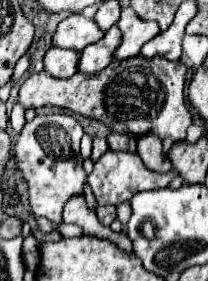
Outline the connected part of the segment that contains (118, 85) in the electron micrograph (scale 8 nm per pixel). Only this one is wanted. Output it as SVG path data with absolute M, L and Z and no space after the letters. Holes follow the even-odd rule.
M131 57L127 61L111 61L101 73L83 75L75 73L71 79L51 79L45 71L29 75L19 89L19 103L29 109L45 105L67 107L73 113L91 117L107 125L115 133L141 137L155 133L161 139L185 141L187 127L191 125L191 113L185 105L185 73L187 67L181 61L167 61L163 57ZM73 81L73 83L69 83ZM61 85L61 89L57 89Z

